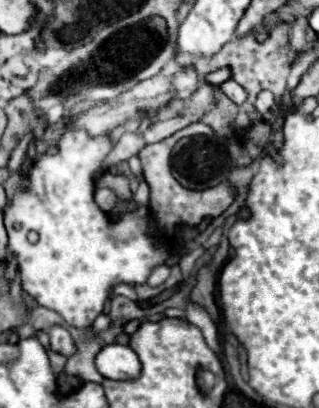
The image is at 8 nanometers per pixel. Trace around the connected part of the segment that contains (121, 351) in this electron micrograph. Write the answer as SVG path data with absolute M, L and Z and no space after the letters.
M110 344L96 356L96 368L110 380L132 380L140 376L138 354L124 344Z

